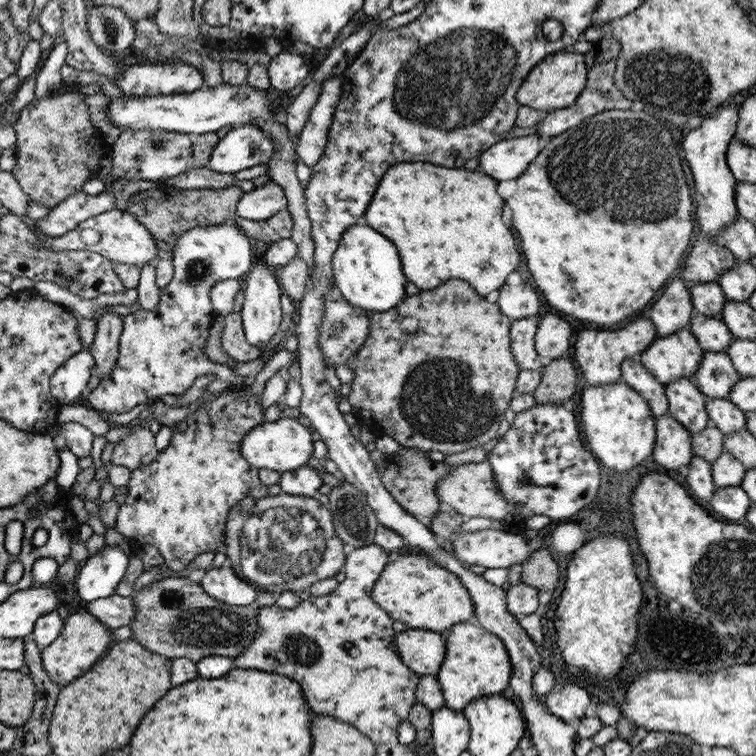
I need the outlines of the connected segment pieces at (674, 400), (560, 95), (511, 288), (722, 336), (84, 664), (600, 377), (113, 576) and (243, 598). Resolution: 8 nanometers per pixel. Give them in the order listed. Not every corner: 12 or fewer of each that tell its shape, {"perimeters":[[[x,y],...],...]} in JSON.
{"perimeters":[[[693,380],[663,386],[667,414],[691,435],[710,422]],[[582,54],[540,60],[519,84],[518,105],[549,113],[575,103],[587,80]],[[525,282],[504,283],[496,303],[510,321],[541,312],[537,292]],[[691,314],[702,350],[725,353],[734,338],[721,319]],[[87,612],[69,616],[40,655],[63,686],[110,648],[111,629]],[[649,319],[581,330],[570,357],[588,386],[613,384],[619,364],[658,336]],[[104,544],[74,578],[91,603],[115,594],[128,556]],[[228,565],[205,572],[200,588],[229,606],[254,603],[257,589]]]}

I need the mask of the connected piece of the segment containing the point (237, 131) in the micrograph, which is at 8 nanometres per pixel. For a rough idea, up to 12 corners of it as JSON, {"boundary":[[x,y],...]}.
{"boundary":[[232,127],[206,167],[219,174],[267,165],[274,140]]}

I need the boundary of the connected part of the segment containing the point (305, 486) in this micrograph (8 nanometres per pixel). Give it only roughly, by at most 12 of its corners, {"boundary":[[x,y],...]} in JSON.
{"boundary":[[306,465],[281,472],[281,493],[316,498],[320,472]]}

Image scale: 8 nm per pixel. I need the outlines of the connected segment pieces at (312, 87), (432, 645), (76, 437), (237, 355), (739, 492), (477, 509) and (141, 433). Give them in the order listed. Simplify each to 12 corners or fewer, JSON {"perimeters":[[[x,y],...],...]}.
{"perimeters":[[[310,81],[286,108],[283,124],[297,136],[316,106],[321,81]],[[405,628],[394,653],[419,675],[434,676],[444,660],[444,635]],[[77,422],[58,423],[47,434],[77,459],[89,456],[93,434]],[[239,313],[224,316],[221,340],[234,361],[262,354],[243,336]],[[717,486],[715,514],[742,523],[750,500],[740,486]],[[487,460],[451,466],[435,495],[464,518],[512,520]],[[135,427],[110,464],[133,470],[155,457],[154,434]]]}

